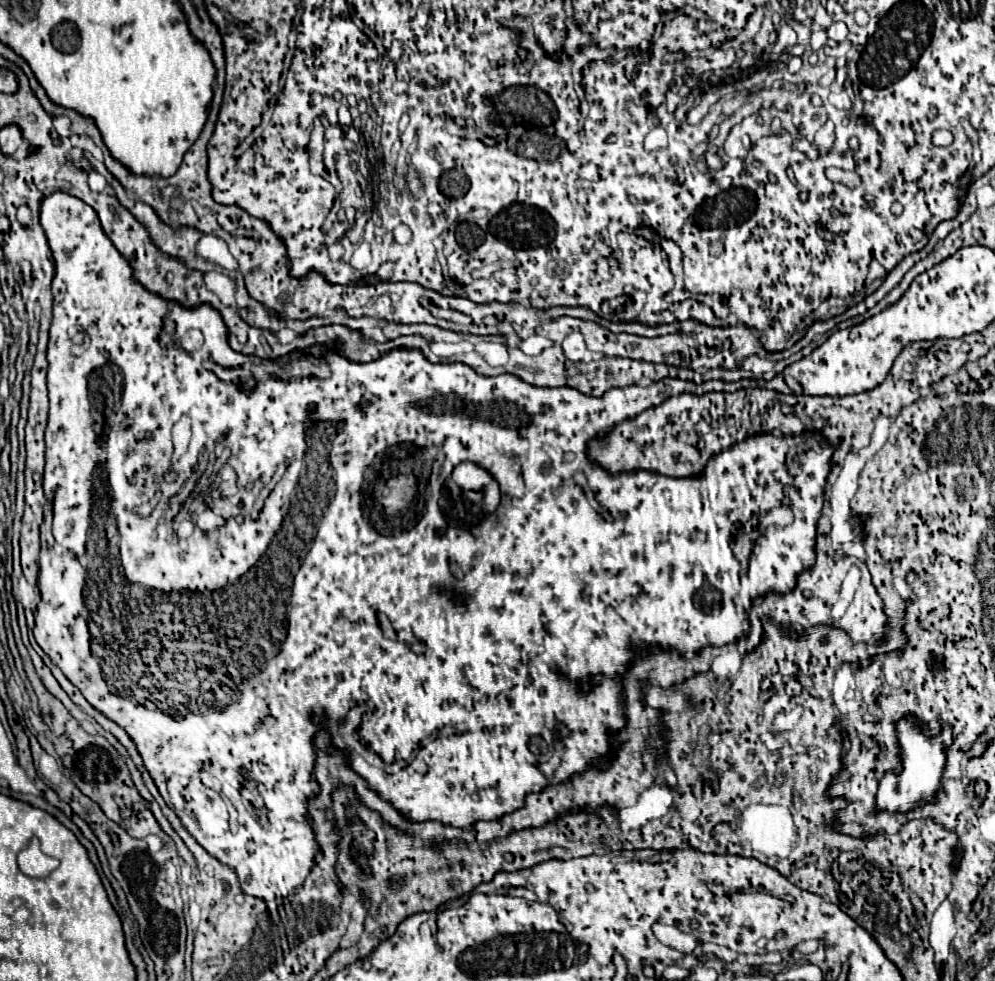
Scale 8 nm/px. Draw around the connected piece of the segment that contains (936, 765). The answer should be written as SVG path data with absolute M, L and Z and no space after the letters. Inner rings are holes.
M907 716L901 722L897 722L897 738L899 738L899 746L903 750L903 756L901 756L903 772L901 772L901 776L893 776L891 772L887 772L883 776L879 790L877 790L877 810L907 812L907 810L919 806L919 802L935 800L935 790L939 788L941 770L945 766L945 748L951 744L951 730L943 730L935 738L927 738L921 734L915 720L911 716Z

